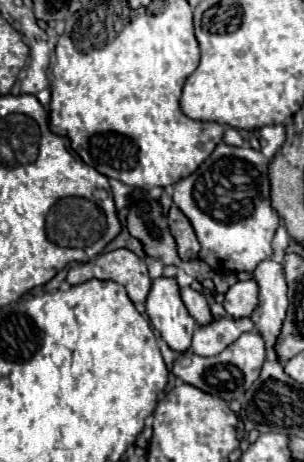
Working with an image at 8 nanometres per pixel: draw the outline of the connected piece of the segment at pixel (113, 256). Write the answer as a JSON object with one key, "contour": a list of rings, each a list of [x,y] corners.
{"contour":[[[113,250],[97,256],[93,262],[77,264],[69,270],[69,284],[83,284],[91,278],[97,280],[113,280],[125,286],[131,302],[145,302],[151,290],[151,276],[147,272],[147,264],[133,254],[131,250]]]}

